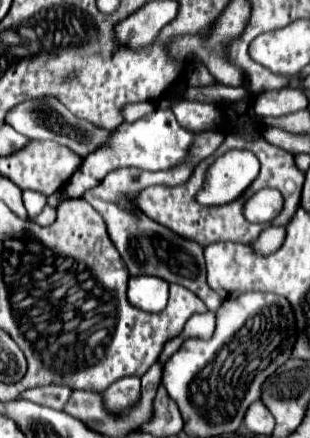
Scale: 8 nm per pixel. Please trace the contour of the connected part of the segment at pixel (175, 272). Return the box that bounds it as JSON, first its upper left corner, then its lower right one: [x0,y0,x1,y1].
[82,164,220,310]

